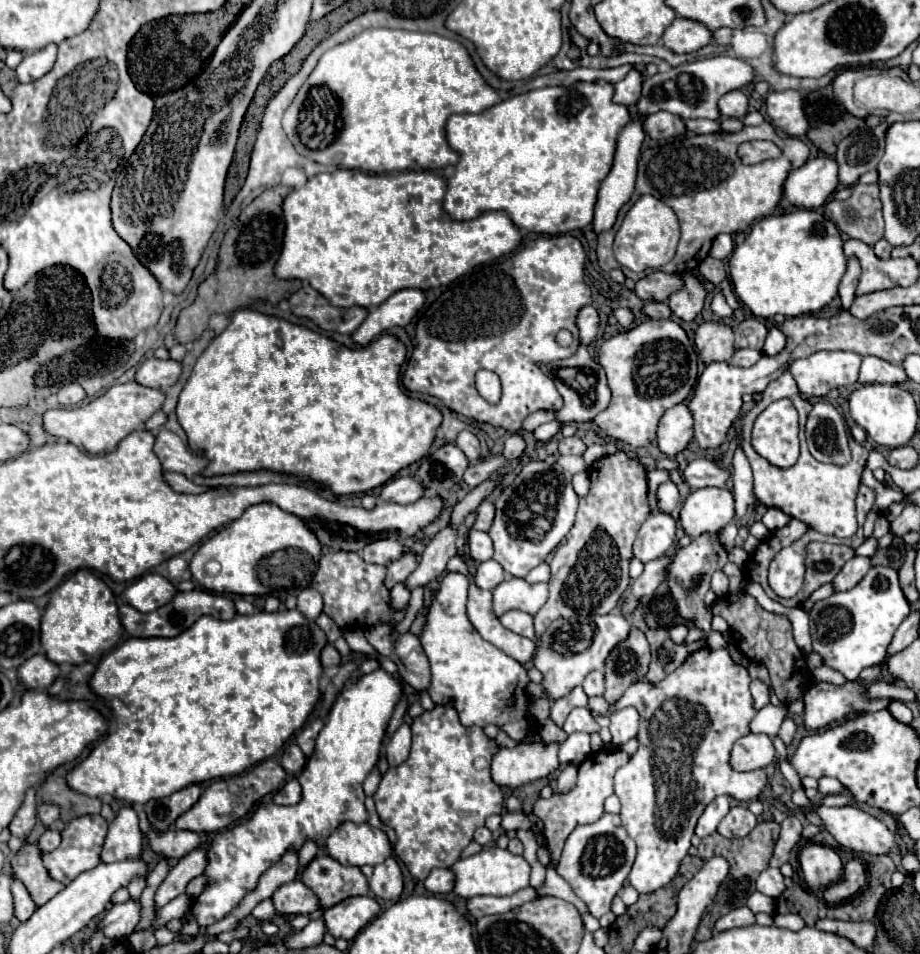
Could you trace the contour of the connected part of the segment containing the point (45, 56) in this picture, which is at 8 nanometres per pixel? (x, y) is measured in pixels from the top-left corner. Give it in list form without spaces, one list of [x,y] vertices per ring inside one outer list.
[[[47,44],[41,50],[27,52],[15,70],[17,80],[19,82],[33,82],[33,80],[45,76],[53,68],[55,58],[57,58],[57,44]]]

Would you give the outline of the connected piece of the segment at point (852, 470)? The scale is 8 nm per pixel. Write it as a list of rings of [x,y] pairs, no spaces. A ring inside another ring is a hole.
[[[789,372],[781,374],[777,380],[773,380],[765,390],[763,390],[763,400],[759,404],[755,404],[747,414],[745,414],[745,422],[743,422],[743,450],[749,458],[749,464],[753,468],[753,496],[755,496],[755,504],[757,506],[767,506],[767,508],[779,508],[783,510],[787,516],[797,518],[801,522],[805,522],[809,528],[825,534],[825,536],[835,536],[835,538],[851,538],[857,532],[857,520],[855,520],[855,492],[859,488],[859,480],[861,480],[861,472],[865,468],[867,462],[867,448],[855,440],[849,440],[849,448],[851,448],[851,462],[845,466],[837,466],[837,464],[823,464],[819,460],[815,460],[809,450],[807,450],[807,442],[805,442],[805,434],[801,438],[801,454],[799,460],[789,466],[789,468],[777,468],[773,466],[769,460],[765,460],[759,452],[755,452],[755,448],[751,446],[751,430],[753,430],[753,422],[757,418],[757,414],[761,414],[771,402],[773,402],[773,388],[779,388],[781,398],[791,398],[797,412],[799,412],[799,426],[801,430],[805,428],[805,420],[807,414],[811,412],[811,402],[807,402],[805,398],[799,396],[797,388],[795,388],[795,380],[791,378]]]

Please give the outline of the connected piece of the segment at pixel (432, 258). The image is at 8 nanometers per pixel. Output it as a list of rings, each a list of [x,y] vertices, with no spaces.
[[[335,170],[335,172],[323,172],[317,174],[313,178],[307,180],[307,184],[299,190],[293,190],[285,200],[283,200],[283,220],[285,220],[285,232],[283,234],[283,250],[281,256],[275,264],[275,276],[281,280],[305,280],[311,284],[311,288],[315,288],[319,294],[323,294],[333,306],[339,308],[351,308],[351,306],[361,306],[361,308],[369,308],[369,306],[379,306],[383,300],[387,300],[393,292],[403,290],[403,288],[417,288],[417,290],[427,291],[429,288],[441,286],[441,284],[451,284],[453,280],[457,280],[459,276],[463,276],[465,272],[469,272],[471,268],[475,268],[477,264],[495,260],[499,256],[503,256],[505,252],[511,252],[517,248],[521,234],[519,230],[513,226],[513,222],[509,220],[509,216],[505,212],[489,212],[489,214],[481,214],[479,218],[467,220],[467,222],[453,222],[447,218],[447,214],[443,212],[443,194],[445,194],[445,180],[435,176],[433,172],[395,172],[395,174],[367,174],[361,170]]]

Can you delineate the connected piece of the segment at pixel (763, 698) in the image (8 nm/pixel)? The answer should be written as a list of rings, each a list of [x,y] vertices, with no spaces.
[[[759,680],[751,682],[751,696],[753,696],[753,708],[755,710],[761,710],[763,706],[769,704],[769,688]]]

